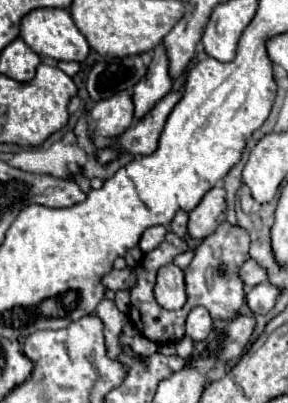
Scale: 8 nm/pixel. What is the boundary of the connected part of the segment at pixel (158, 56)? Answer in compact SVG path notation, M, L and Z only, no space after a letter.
M157 45L153 51L153 61L149 65L147 75L133 87L133 103L135 117L143 117L159 99L163 99L171 91L171 75L169 75L169 57L165 45Z

